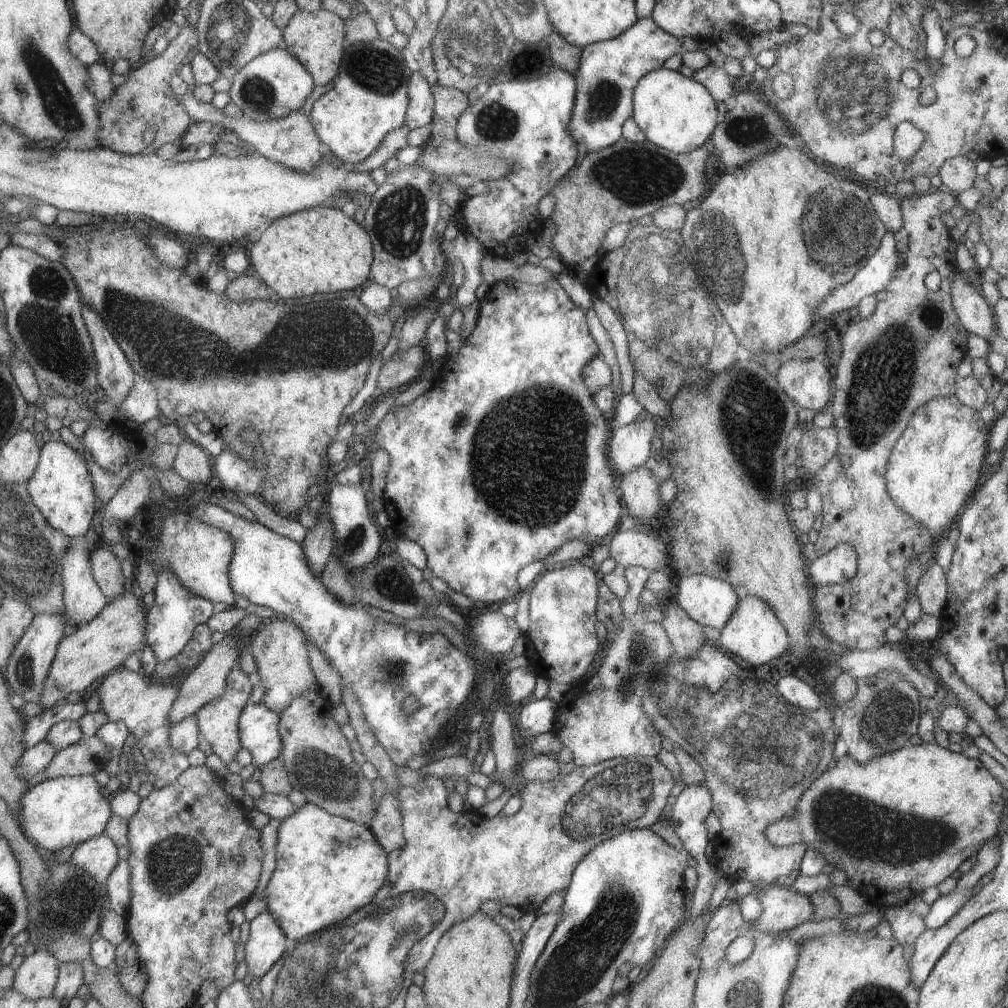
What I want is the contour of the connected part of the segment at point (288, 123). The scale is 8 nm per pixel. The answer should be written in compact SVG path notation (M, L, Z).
M170 90L170 95L172 99L181 103L181 106L185 109L185 112L187 112L192 121L212 122L213 124L222 126L225 130L235 132L240 140L254 148L254 152L285 168L289 167L298 173L310 173L321 162L322 156L317 149L319 139L315 134L310 120L307 120L301 108L286 114L280 119L256 123L245 118L234 119L224 116L221 110L216 109L210 102L203 104L192 94L177 97Z

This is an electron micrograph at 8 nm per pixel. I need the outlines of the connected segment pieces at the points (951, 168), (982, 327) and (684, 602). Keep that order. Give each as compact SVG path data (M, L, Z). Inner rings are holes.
M953 157L945 160L938 168L942 189L957 194L973 186L975 180L975 165L969 158Z
M959 271L950 282L950 299L961 326L968 333L990 342L997 332L992 309L983 295L977 294L977 290Z
M707 575L675 576L672 593L691 620L719 631L738 599L729 584Z

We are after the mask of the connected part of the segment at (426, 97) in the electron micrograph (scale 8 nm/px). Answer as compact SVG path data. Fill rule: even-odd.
M411 73L407 83L408 105L406 106L404 123L409 129L419 128L431 122L434 100L430 84L419 73Z

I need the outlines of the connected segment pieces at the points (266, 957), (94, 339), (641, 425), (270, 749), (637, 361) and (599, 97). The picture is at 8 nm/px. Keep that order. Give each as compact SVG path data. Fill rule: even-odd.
M267 910L259 913L249 923L250 933L244 944L246 972L260 979L281 956L286 947L286 936Z
M87 305L82 306L81 316L84 325L86 326L87 336L91 343L98 386L100 386L101 390L105 393L108 405L118 407L122 404L127 393L135 384L137 374L133 372L128 358L123 354L123 351L119 348L119 345L112 337L112 334L108 331L108 328L103 324L101 317L97 316L97 313L93 312L93 309L90 309Z
M643 420L637 424L613 426L607 458L617 479L645 464L652 451L654 425L651 420Z
M247 703L238 718L240 748L251 754L252 764L263 766L278 755L281 739L278 736L278 715L263 703Z
M638 224L629 229L622 246L599 255L596 266L588 276L589 290L617 313L624 326L625 336L628 339L629 364L632 364L637 374L656 388L657 394L667 403L676 395L678 388L685 385L704 387L709 384L710 378L718 373L707 370L709 362L707 356L709 350L715 352L713 342L715 332L717 334L721 332L719 324L726 323L713 299L705 296L705 292L701 292L703 288L697 282L693 264L685 258L679 246L675 246L669 240L681 244L679 231L664 231L653 224L643 226Z
M652 18L637 19L635 24L626 28L615 38L599 41L580 49L580 63L574 74L575 96L572 106L572 115L566 128L569 136L576 144L585 144L588 153L595 152L606 146L611 146L622 135L622 124L632 116L632 92L637 81L649 71L656 71L662 67L663 61L670 56L681 55L683 52L693 50L707 50L712 42L707 39L681 37L675 38L662 28L659 28Z

